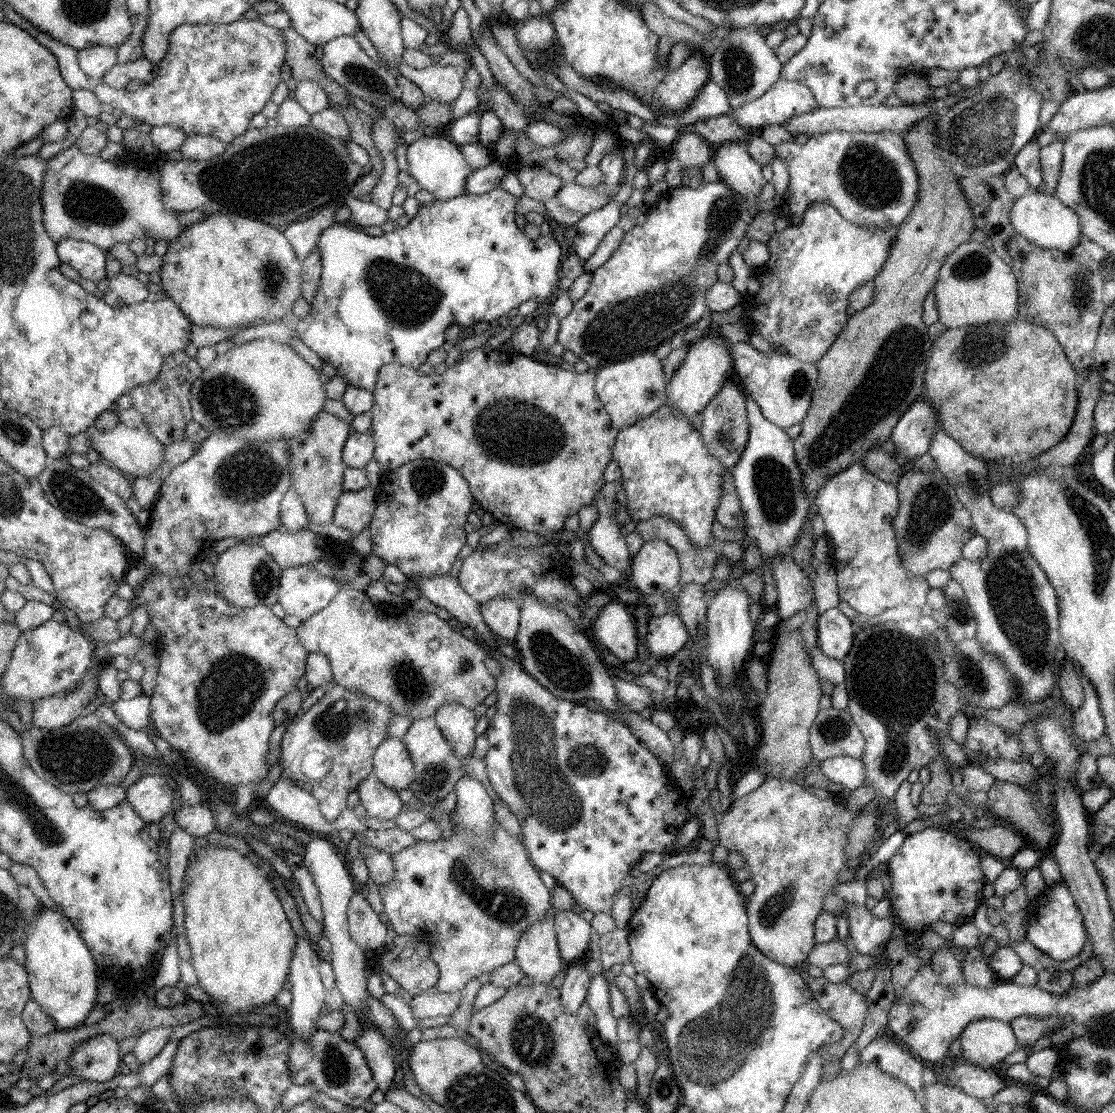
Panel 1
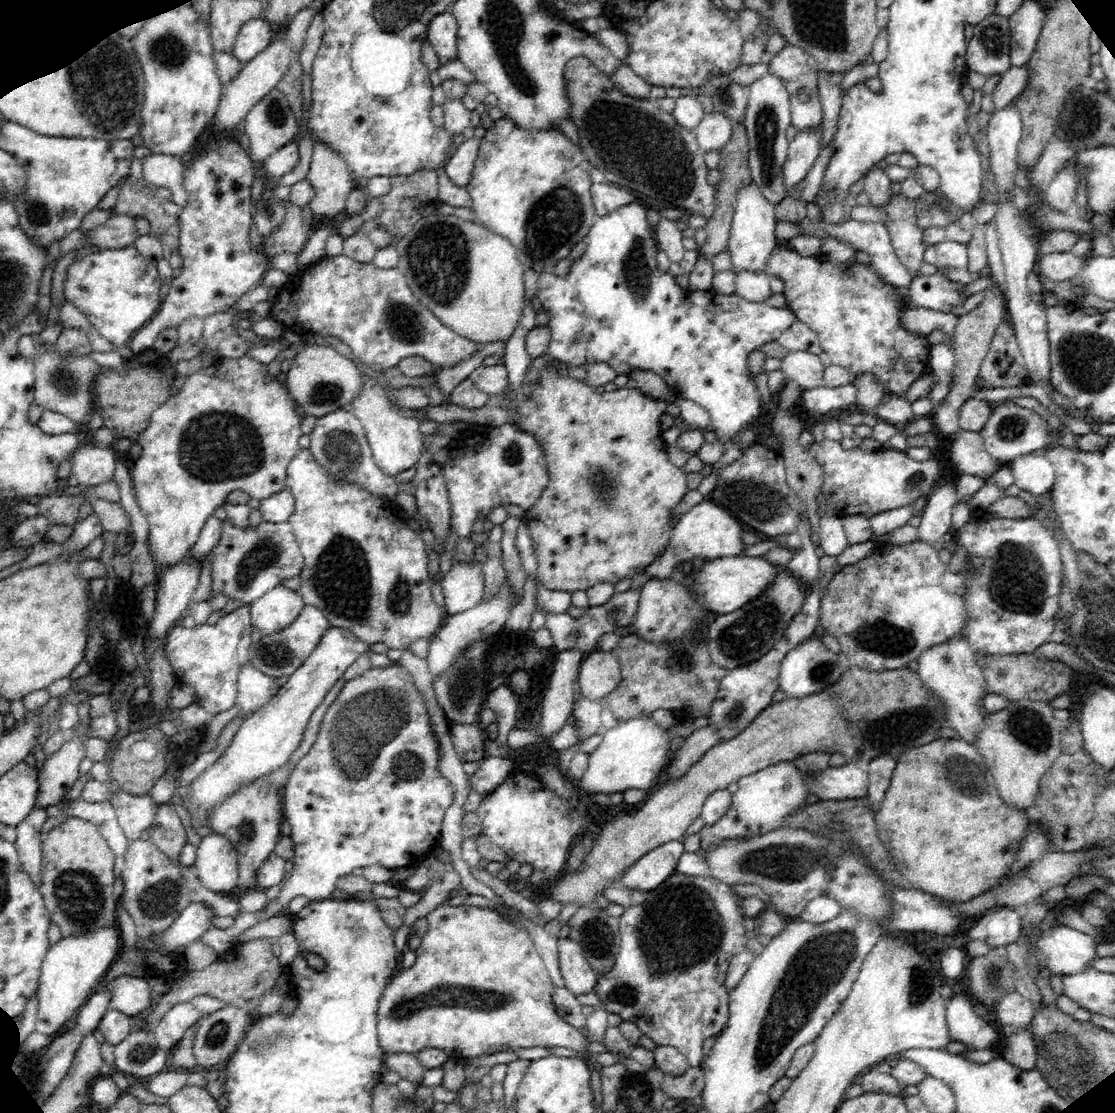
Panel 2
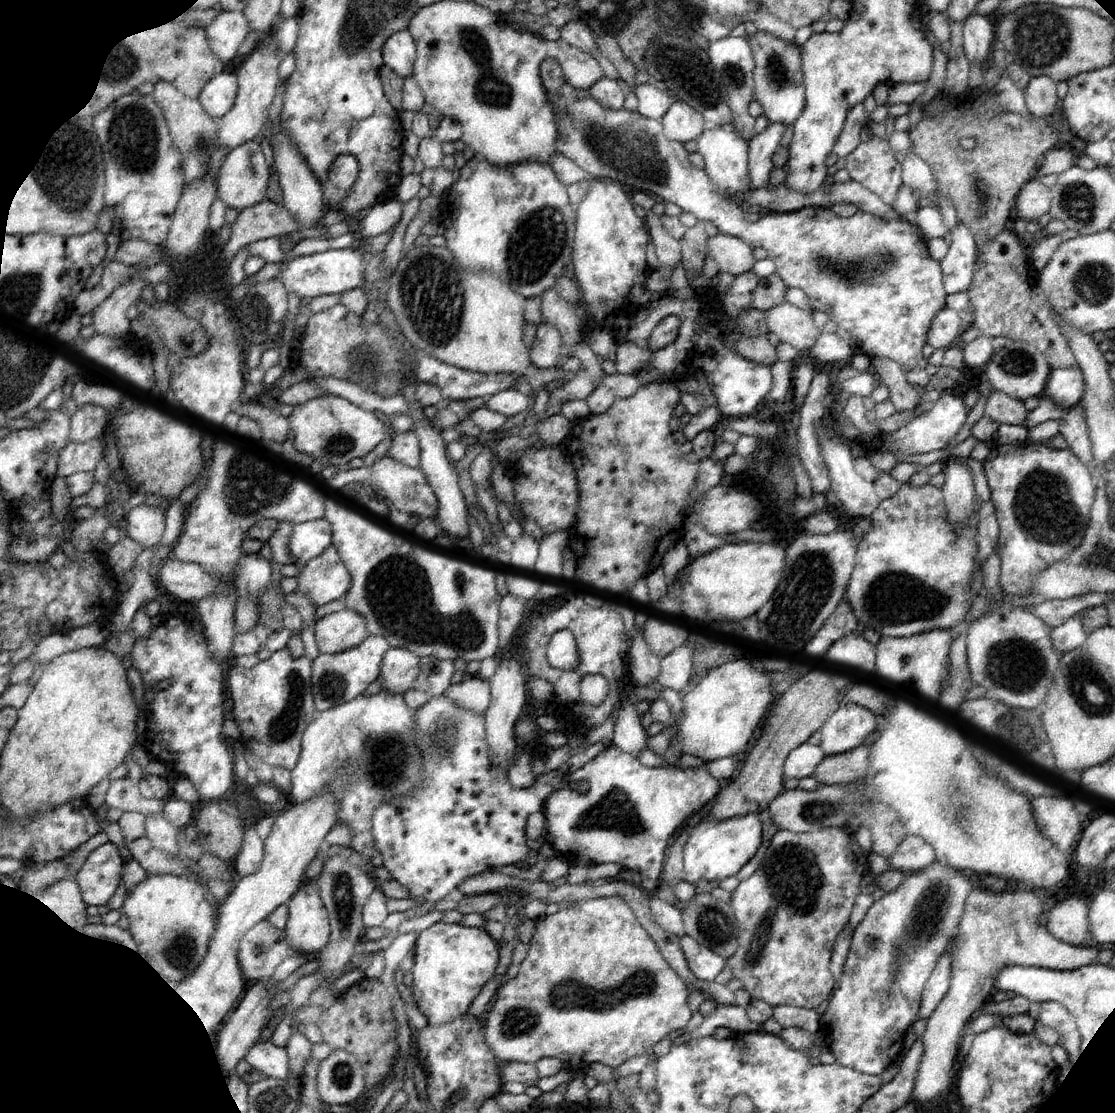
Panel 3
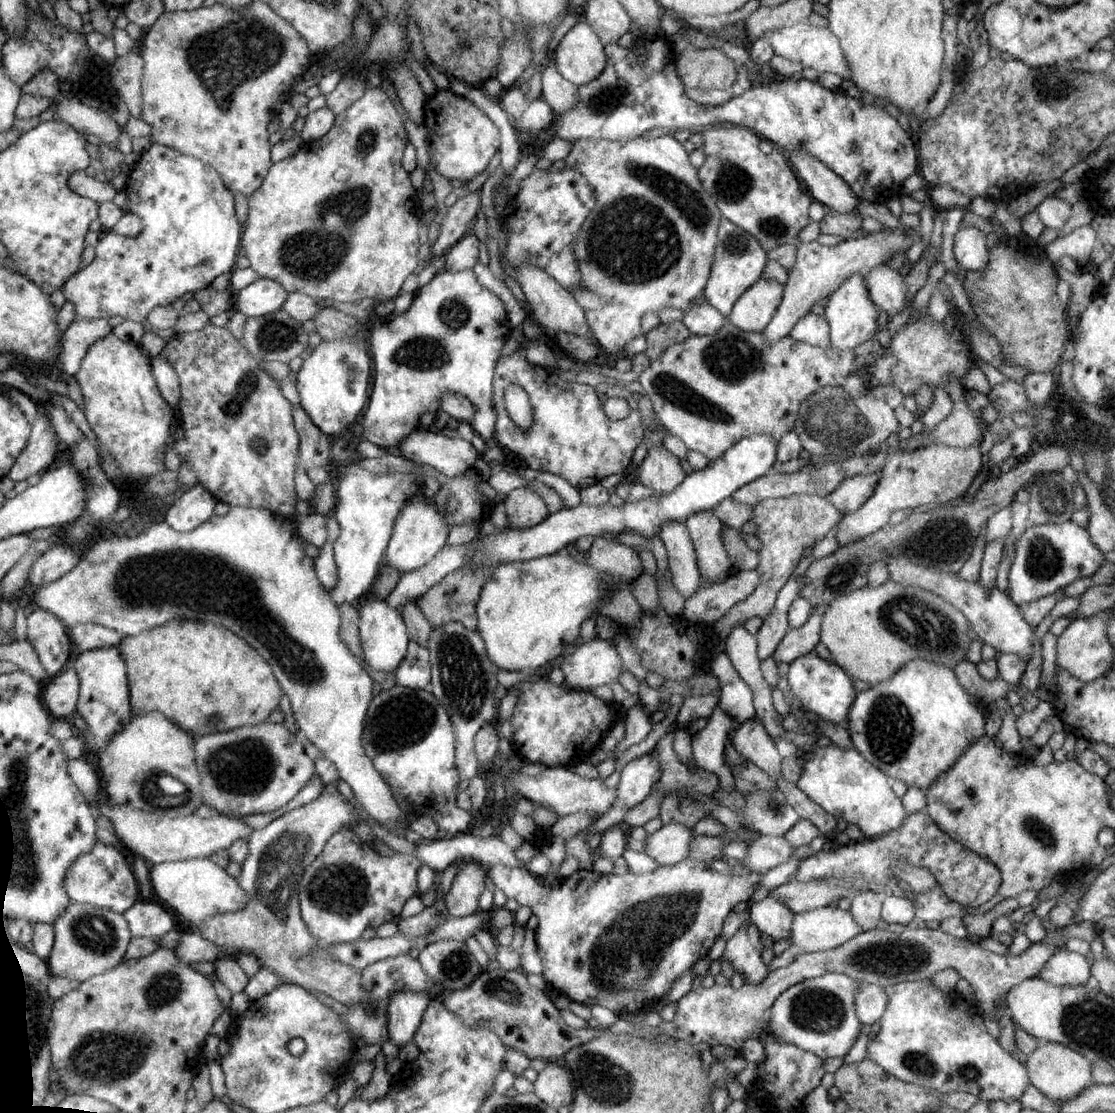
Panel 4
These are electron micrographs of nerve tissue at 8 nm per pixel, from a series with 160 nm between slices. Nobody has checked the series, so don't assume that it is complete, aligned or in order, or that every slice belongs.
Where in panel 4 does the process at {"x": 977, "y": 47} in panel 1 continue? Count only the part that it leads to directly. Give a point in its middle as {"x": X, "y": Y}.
{"x": 261, "y": 1075}

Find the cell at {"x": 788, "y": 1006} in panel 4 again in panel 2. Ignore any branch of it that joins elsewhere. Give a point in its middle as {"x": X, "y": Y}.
{"x": 790, "y": 63}

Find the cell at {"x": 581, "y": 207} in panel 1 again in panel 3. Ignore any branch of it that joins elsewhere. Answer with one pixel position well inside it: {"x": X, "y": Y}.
{"x": 794, "y": 325}

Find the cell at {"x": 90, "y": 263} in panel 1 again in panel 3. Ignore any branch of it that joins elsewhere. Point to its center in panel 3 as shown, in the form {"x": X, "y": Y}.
{"x": 398, "y": 50}

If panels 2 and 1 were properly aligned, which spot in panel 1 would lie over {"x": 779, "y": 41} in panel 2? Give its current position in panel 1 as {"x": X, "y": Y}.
{"x": 297, "y": 3}

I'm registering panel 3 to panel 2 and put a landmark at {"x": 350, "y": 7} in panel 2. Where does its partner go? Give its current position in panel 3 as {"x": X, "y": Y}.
{"x": 304, "y": 52}

